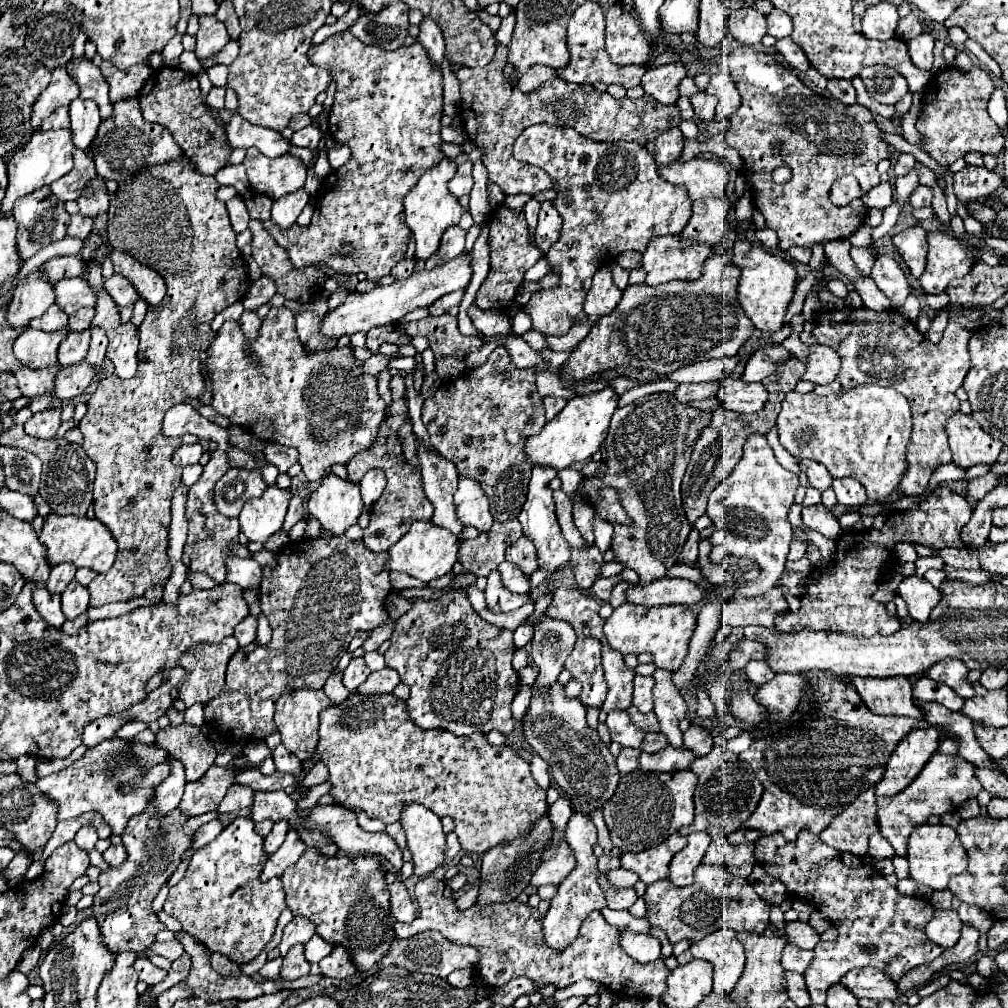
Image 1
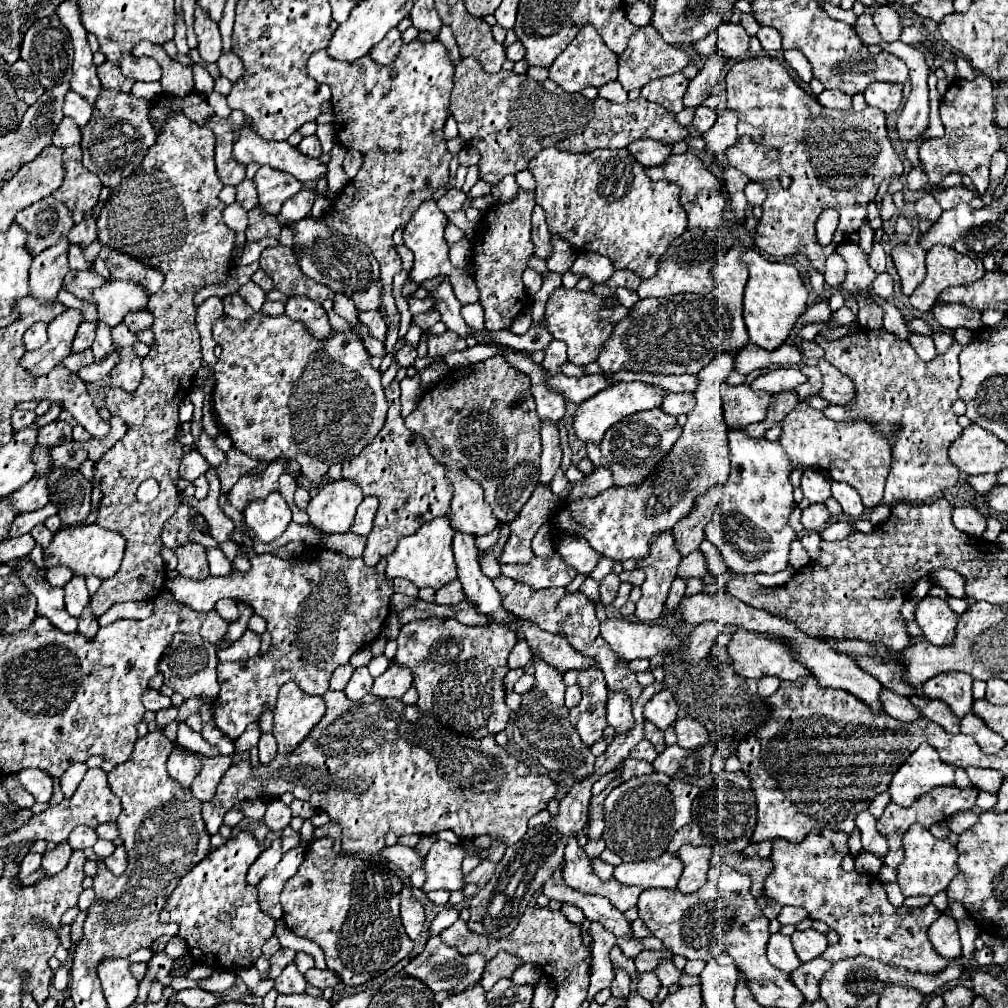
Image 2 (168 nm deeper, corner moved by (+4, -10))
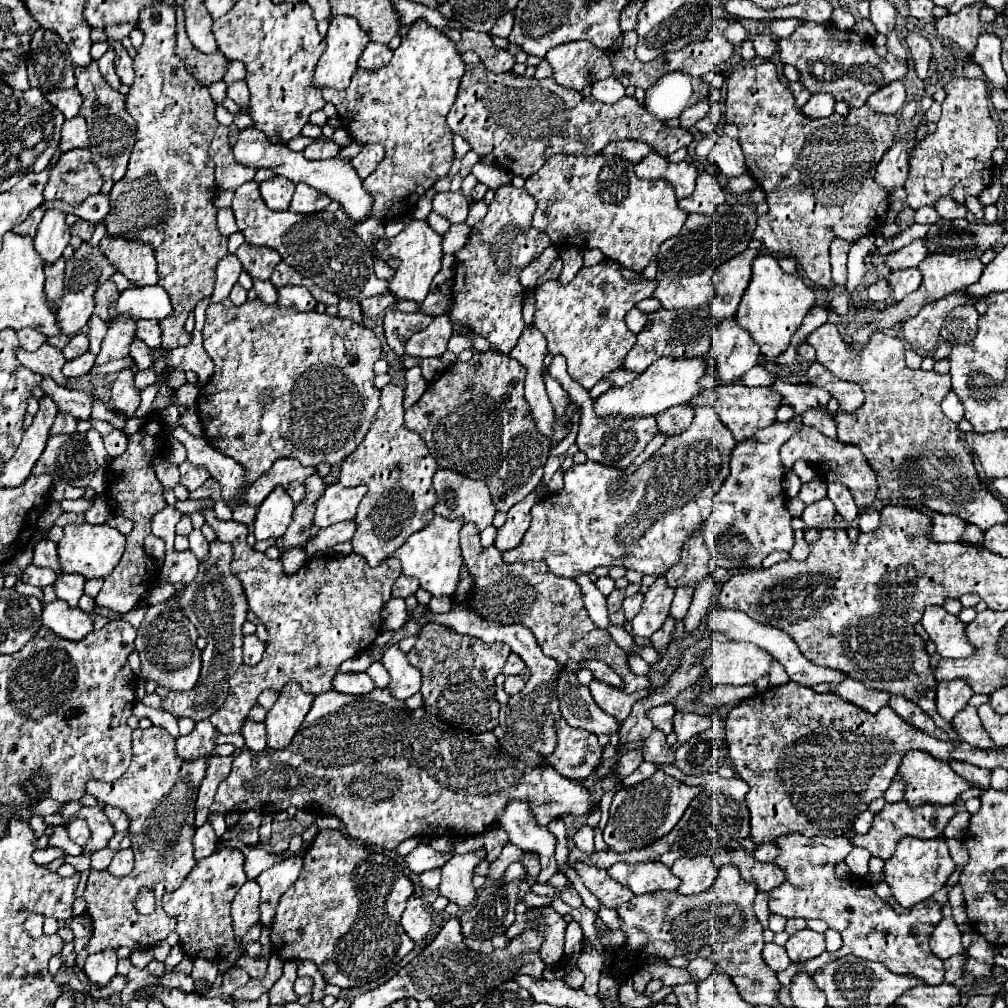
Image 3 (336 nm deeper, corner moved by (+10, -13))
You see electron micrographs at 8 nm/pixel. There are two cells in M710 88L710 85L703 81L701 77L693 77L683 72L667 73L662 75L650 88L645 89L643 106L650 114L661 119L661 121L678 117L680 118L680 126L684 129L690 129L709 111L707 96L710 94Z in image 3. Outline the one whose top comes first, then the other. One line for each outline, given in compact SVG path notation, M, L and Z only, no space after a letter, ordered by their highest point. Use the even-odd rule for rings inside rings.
M683 72L667 73L645 89L643 106L661 121L680 118L686 108L698 102L701 97L707 97L710 88L701 77L693 77Z
M701 97L701 99L692 104L691 107L680 115L680 126L684 129L690 129L696 122L705 117L709 111L709 103L707 97Z

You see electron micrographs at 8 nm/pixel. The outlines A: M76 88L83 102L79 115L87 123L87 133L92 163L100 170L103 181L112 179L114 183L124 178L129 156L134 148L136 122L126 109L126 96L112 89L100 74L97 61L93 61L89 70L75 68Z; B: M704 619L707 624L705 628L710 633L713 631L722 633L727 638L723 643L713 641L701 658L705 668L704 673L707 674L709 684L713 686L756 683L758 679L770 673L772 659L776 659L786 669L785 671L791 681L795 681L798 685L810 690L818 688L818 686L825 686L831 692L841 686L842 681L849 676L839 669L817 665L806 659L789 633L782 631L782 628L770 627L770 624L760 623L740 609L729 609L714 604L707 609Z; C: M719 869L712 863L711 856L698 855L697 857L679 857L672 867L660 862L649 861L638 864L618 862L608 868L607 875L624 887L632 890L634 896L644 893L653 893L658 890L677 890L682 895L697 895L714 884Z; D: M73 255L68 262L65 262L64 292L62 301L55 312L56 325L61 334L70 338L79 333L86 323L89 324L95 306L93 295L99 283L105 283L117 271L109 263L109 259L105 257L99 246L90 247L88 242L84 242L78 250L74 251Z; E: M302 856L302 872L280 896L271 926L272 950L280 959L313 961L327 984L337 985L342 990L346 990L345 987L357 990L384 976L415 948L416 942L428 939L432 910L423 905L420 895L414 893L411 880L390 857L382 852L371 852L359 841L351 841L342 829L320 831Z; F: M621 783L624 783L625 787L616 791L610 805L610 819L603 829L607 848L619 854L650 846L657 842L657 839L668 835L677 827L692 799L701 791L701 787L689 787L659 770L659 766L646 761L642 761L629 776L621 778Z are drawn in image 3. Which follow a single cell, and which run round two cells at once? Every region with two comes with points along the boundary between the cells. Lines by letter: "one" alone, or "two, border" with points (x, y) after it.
A: one
B: two, border (727, 640), (731, 639), (757, 645), (773, 658)
C: two, border (671, 867), (670, 869), (680, 879), (677, 890)
D: one
E: two, border (414, 893), (406, 901), (404, 910), (400, 915), (400, 923), (403, 930), (415, 942)
F: two, border (659, 770), (656, 770), (644, 780), (625, 786)

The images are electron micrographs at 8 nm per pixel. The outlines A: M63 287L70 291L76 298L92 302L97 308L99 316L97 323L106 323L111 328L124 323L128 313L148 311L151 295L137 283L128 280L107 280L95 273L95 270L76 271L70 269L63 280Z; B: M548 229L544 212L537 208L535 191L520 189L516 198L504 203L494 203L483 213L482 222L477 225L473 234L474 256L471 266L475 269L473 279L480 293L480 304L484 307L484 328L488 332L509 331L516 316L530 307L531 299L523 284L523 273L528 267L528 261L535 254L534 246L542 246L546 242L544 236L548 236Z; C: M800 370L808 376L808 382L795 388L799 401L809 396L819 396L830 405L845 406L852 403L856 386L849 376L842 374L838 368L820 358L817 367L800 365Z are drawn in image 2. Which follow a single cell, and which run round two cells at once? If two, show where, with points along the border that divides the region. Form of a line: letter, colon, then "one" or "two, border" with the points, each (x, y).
A: two, border (109, 281), (92, 292), (95, 304)
B: two, border (536, 207), (532, 211), (530, 221), (530, 234), (534, 245)
C: two, border (817, 366), (822, 376), (822, 386), (819, 394)

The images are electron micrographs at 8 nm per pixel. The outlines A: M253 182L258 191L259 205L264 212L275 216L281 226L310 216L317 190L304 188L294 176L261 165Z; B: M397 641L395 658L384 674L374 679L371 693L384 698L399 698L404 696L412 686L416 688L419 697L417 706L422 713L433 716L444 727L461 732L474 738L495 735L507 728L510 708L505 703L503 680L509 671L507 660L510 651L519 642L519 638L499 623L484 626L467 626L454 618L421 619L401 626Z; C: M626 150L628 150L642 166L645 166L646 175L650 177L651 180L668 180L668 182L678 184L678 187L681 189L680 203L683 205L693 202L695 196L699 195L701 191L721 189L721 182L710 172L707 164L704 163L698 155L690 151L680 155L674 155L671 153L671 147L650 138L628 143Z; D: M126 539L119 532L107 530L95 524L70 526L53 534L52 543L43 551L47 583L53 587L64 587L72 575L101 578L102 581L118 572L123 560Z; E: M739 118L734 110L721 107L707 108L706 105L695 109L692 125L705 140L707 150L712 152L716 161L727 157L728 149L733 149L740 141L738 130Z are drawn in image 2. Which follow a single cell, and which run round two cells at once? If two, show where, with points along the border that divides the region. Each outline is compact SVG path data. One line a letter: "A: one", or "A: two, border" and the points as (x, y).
A: two, border (303, 187), (281, 206), (276, 216)
B: two, border (392, 661), (402, 663), (409, 669), (412, 674), (413, 685)
C: two, border (671, 153), (662, 163), (645, 167)
D: two, border (45, 569), (52, 565), (61, 564), (73, 574)
E: two, border (719, 109), (713, 126), (701, 135)

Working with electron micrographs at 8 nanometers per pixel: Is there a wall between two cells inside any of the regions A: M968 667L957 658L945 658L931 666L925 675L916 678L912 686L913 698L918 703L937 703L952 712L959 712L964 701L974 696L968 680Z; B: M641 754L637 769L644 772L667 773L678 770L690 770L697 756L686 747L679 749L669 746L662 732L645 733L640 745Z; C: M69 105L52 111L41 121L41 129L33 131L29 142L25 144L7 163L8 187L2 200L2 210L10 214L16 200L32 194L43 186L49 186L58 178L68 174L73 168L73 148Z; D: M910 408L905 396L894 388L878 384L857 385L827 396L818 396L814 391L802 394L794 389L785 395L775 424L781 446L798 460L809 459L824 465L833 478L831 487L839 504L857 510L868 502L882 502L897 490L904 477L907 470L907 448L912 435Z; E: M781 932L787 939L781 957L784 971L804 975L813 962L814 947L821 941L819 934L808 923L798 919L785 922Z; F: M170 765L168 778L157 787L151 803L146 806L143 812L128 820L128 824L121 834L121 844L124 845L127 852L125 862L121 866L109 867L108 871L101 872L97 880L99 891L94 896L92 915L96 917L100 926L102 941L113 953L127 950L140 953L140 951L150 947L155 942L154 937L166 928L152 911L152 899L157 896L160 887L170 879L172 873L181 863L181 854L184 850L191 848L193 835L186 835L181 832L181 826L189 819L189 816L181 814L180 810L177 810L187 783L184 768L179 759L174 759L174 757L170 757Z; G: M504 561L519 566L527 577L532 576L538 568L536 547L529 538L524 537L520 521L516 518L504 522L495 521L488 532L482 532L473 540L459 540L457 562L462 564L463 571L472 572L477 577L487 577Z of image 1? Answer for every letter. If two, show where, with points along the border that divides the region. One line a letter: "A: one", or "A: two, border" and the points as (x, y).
A: two, border (924, 676), (949, 685), (964, 699)
B: two, border (668, 746), (655, 752), (641, 752)
C: two, border (69, 128), (55, 129), (41, 129)
D: two, border (833, 479), (836, 477), (852, 477), (865, 489), (868, 501)
E: two, border (787, 943), (791, 942), (803, 949), (811, 949), (813, 951)
F: two, border (151, 803), (159, 815), (167, 814), (172, 809), (176, 809)
G: two, border (523, 537), (514, 541), (505, 550), (505, 560)

